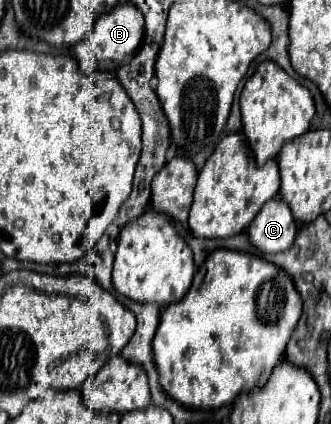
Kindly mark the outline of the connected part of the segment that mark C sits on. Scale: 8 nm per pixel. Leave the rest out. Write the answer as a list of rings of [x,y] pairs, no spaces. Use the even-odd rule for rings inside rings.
[[[273,197],[263,205],[257,217],[247,227],[249,241],[263,253],[279,253],[293,245],[297,223],[281,197]]]

